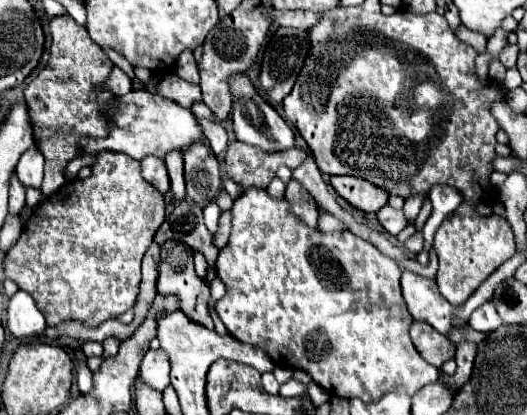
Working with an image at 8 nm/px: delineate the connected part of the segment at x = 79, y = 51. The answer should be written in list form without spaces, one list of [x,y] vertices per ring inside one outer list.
[[[71,16],[49,18],[51,50],[49,62],[25,88],[25,100],[33,124],[35,144],[45,156],[45,178],[41,192],[53,196],[63,186],[63,174],[69,160],[81,156],[81,138],[105,138],[109,134],[107,108],[117,98],[115,94],[95,94],[105,84],[113,70],[113,62],[89,38],[87,30]]]

